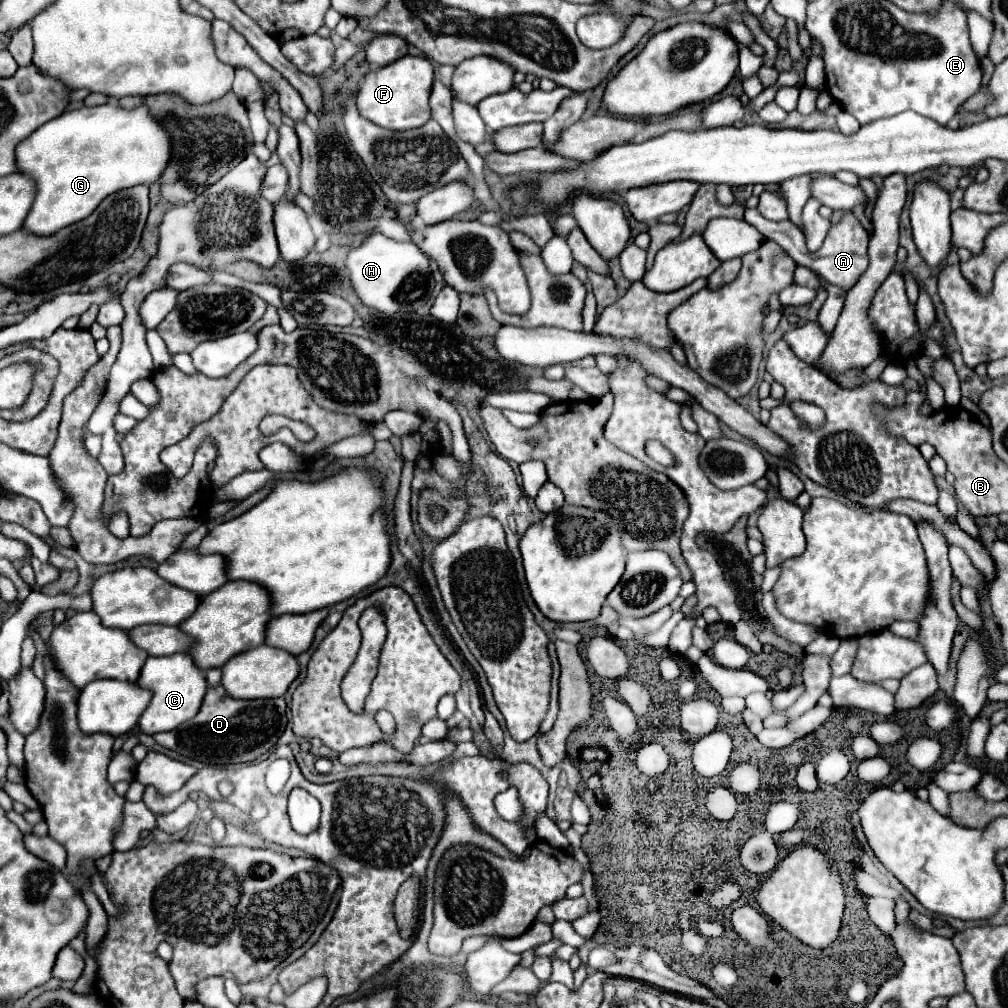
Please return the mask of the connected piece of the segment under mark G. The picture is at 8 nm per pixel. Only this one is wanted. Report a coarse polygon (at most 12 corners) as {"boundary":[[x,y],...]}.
{"boundary":[[148,108],[68,110],[16,146],[34,236],[156,182],[168,136]]}

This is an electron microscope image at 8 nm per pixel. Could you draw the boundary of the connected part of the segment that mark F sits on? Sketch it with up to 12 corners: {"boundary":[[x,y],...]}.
{"boundary":[[404,56],[368,72],[358,112],[386,130],[430,120],[434,70]]}

